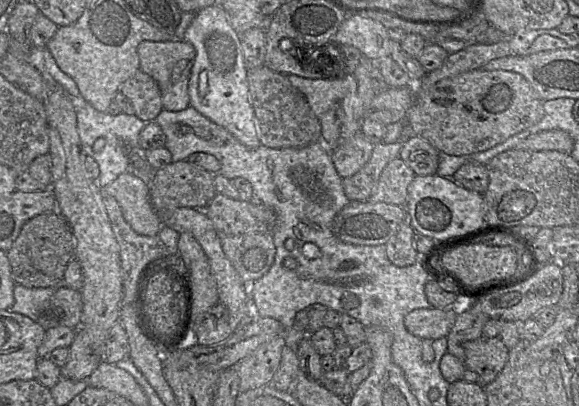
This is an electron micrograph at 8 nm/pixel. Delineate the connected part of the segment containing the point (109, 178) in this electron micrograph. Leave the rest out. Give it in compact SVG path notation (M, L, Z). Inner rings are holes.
M77 102L77 130L81 146L85 155L93 158L99 165L98 185L101 189L109 186L123 173L136 174L136 169L128 159L127 149L139 148L139 136L146 124L134 115L122 113L113 117L108 113L100 113L86 102ZM99 138L104 138L106 144L100 152L95 153L93 145Z

